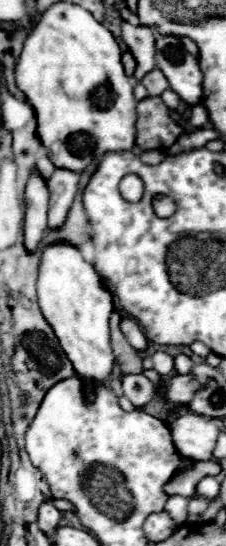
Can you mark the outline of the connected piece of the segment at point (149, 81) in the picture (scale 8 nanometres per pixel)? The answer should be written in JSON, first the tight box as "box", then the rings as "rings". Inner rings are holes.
{"box":[141,68,169,96],"rings":[[[159,68],[151,70],[151,72],[141,80],[141,84],[149,90],[149,96],[159,96],[163,90],[169,88],[167,78],[163,76],[163,72],[159,72]]]}

